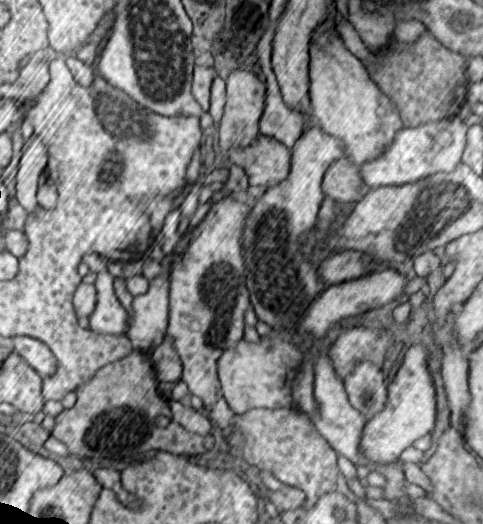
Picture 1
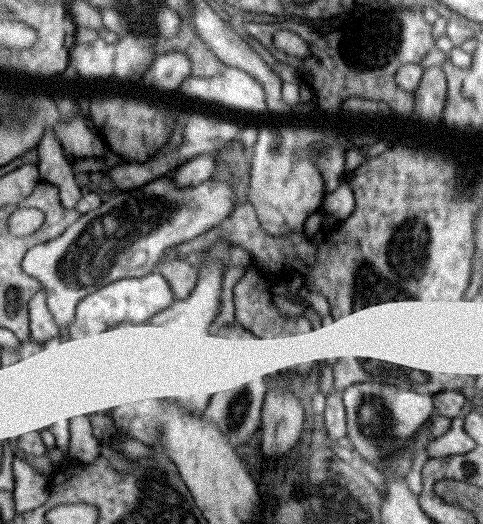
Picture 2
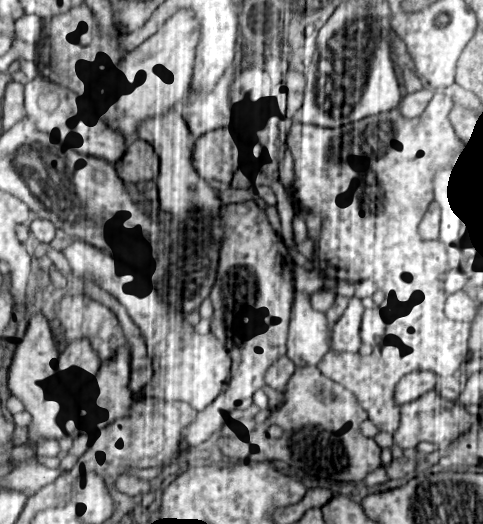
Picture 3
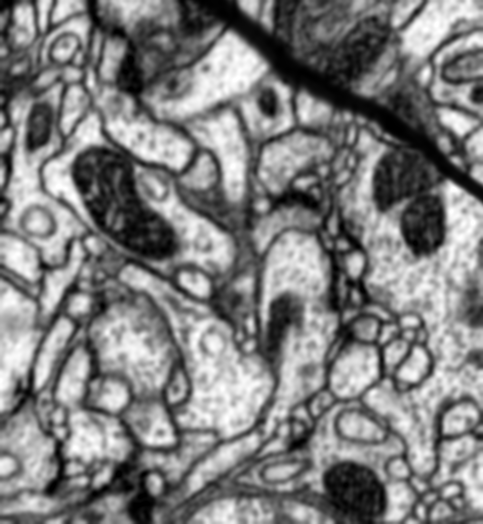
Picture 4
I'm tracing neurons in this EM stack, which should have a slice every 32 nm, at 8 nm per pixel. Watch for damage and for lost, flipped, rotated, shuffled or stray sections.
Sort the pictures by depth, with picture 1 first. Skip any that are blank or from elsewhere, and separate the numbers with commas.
1, 3, 4, 2

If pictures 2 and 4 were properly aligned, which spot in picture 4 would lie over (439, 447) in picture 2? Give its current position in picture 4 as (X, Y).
(444, 117)

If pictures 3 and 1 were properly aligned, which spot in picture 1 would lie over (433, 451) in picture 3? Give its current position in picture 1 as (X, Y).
(1, 412)

